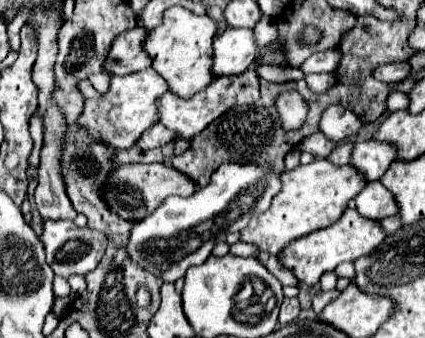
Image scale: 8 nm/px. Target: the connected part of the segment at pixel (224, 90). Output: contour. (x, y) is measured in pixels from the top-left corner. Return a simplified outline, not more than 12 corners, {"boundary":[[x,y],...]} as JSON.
{"boundary":[[255,65],[189,99],[163,93],[159,123],[191,139],[233,105],[259,99]]}

